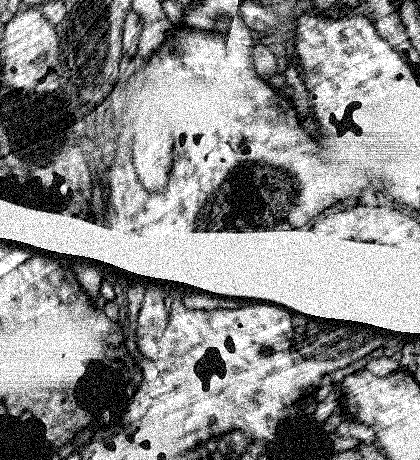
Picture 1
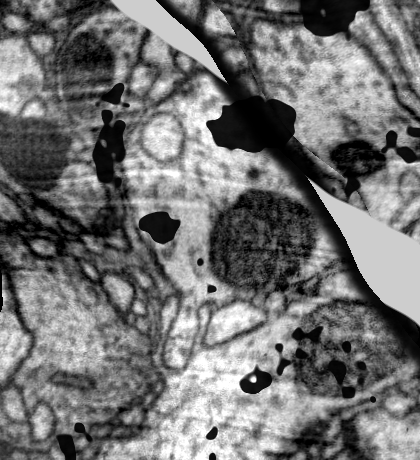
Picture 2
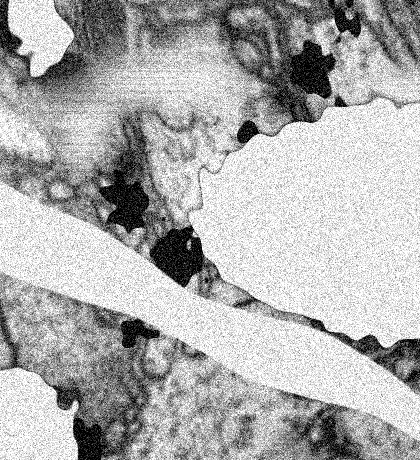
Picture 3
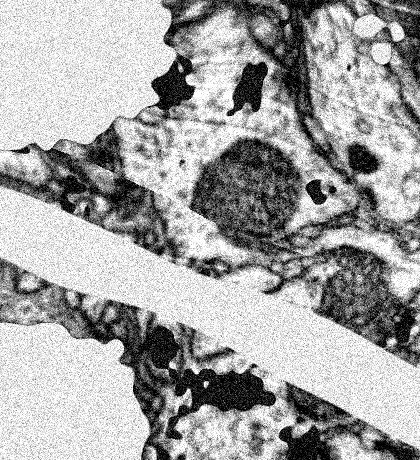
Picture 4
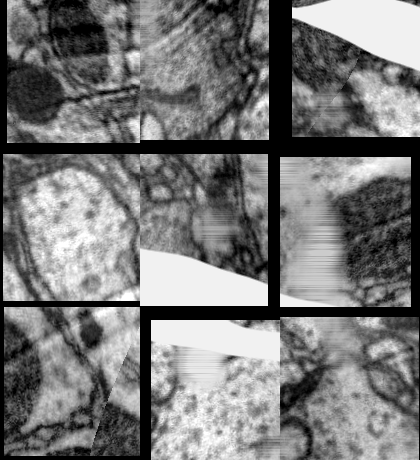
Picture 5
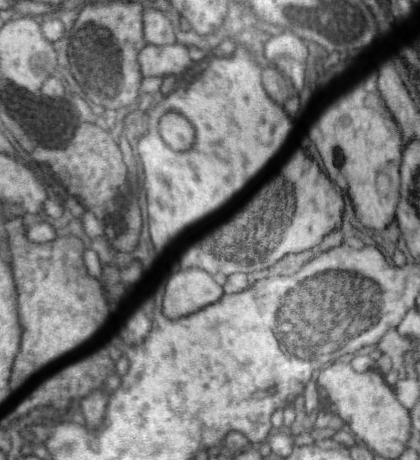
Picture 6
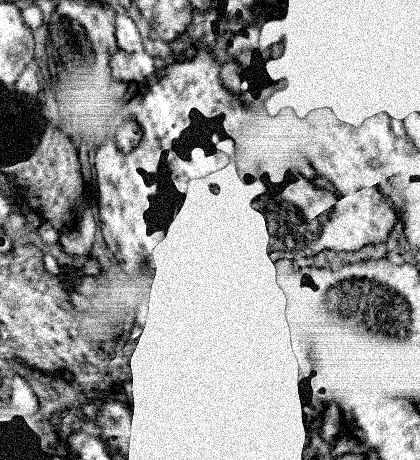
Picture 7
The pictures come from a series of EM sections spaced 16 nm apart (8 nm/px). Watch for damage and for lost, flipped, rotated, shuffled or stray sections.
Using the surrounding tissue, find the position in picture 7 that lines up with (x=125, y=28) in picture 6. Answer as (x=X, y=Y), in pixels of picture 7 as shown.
(x=99, y=28)

